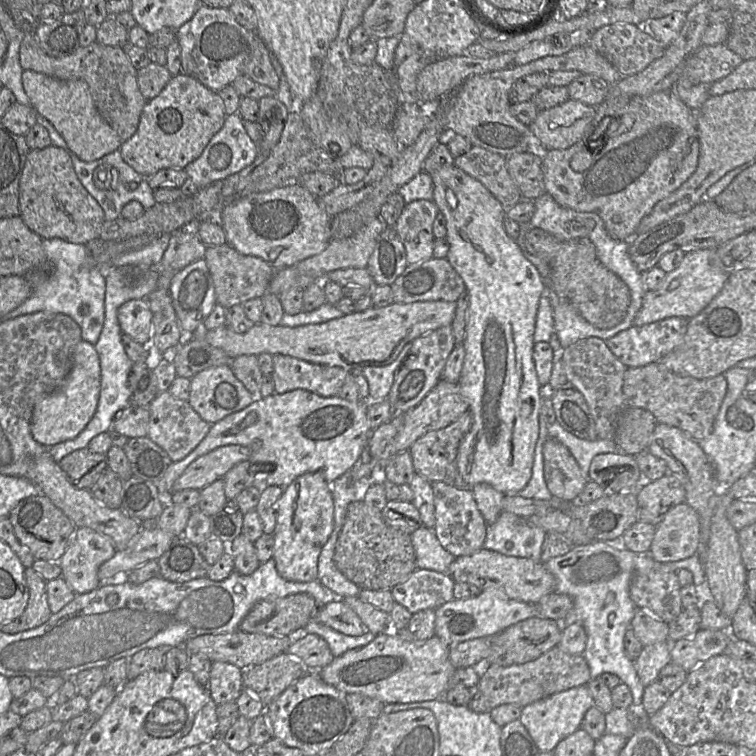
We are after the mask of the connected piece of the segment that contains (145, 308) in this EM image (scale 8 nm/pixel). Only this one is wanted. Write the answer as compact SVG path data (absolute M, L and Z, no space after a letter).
M133 299L121 305L117 312L120 329L141 345L149 345L152 338L152 313L146 299Z

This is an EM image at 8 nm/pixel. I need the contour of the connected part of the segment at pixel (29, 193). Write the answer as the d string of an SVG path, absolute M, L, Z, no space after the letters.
M54 145L27 154L19 183L19 209L24 223L42 239L60 238L74 244L86 245L99 238L106 221L101 206L79 181L69 154Z

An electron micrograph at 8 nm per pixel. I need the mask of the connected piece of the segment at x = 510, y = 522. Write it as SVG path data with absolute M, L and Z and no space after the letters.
M502 512L495 523L487 526L483 548L511 557L541 562L545 535L546 531L531 525L526 518Z

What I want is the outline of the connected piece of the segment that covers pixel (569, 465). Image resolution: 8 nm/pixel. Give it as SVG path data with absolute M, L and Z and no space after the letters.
M554 438L543 445L544 479L554 498L572 501L584 489L587 477L569 449Z

